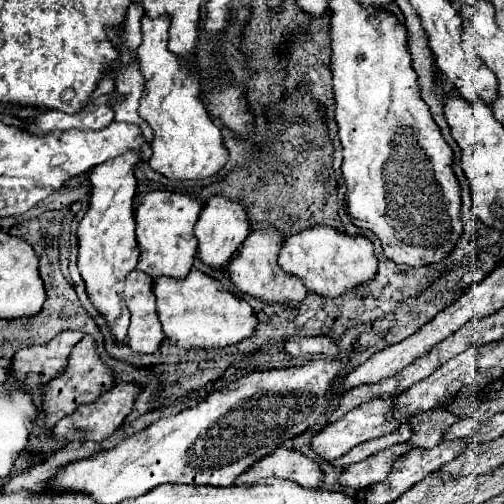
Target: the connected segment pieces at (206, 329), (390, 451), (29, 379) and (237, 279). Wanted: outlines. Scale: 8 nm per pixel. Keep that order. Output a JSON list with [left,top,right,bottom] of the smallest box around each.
[[154,270,256,348],[340,442,412,492],[12,330,84,388],[228,226,306,306]]

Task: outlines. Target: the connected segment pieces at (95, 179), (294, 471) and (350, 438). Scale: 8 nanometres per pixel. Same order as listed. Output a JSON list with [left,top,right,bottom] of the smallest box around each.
[[78,152,140,342],[236,448,324,488],[312,400,406,460]]

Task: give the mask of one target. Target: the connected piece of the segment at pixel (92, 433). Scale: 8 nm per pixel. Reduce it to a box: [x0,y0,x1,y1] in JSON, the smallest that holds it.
[54,382,142,442]

